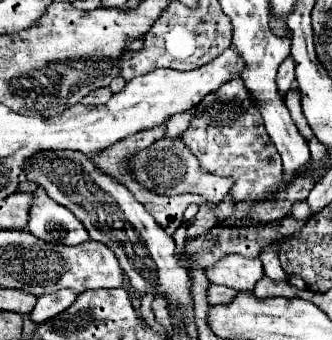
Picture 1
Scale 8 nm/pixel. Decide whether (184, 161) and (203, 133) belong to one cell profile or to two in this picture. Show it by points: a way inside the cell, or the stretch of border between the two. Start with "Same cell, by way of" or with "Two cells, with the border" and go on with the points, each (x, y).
Two cells, with the border (189, 151), (195, 155), (199, 160), (201, 169), (204, 169), (207, 173), (212, 173), (219, 177), (228, 177), (233, 180), (233, 186), (229, 194)

